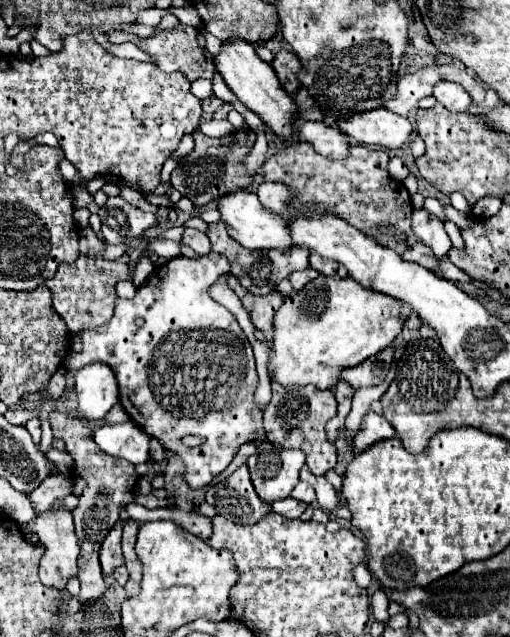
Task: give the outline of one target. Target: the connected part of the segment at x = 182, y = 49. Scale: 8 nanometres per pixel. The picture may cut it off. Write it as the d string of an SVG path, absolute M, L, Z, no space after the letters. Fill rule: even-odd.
M179 25L173 31L159 31L147 47L159 59L161 71L183 71L193 83L199 77L213 79L213 57L207 53L205 37L195 27Z

